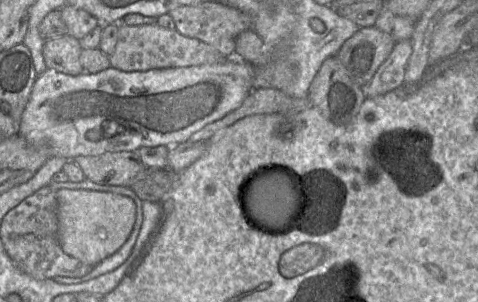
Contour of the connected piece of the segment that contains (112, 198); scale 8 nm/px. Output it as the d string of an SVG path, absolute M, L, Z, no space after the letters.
M60 189L58 203L58 239L69 256L94 266L115 253L128 239L136 221L136 205L126 196L85 189Z

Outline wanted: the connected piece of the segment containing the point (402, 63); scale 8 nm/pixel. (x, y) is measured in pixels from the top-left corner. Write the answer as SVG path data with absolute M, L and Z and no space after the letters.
M411 38L396 42L389 56L379 66L371 81L366 85L365 96L383 95L404 84L405 71L411 53Z

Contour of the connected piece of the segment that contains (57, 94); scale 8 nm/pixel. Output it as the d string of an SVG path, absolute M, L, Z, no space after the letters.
M237 58L189 67L125 72L109 67L98 73L67 75L53 69L37 77L23 111L18 135L29 145L50 149L50 155L73 160L78 155L133 152L141 147L178 145L209 123L239 108L254 90L255 68Z

